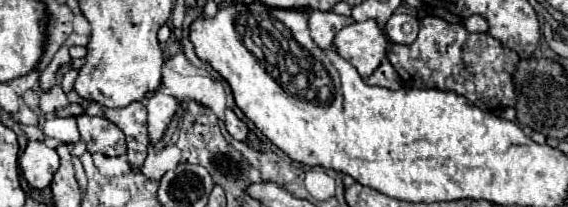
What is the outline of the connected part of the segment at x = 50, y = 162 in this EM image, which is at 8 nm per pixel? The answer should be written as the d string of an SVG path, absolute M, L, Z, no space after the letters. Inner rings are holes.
M29 142L19 162L29 186L43 190L49 188L55 170L59 168L59 156L43 142Z

